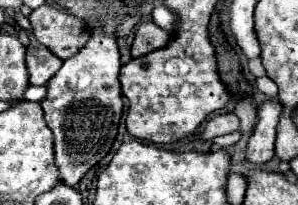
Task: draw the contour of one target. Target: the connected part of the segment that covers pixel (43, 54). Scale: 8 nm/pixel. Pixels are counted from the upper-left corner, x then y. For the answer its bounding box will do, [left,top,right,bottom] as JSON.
[27,37,63,85]

